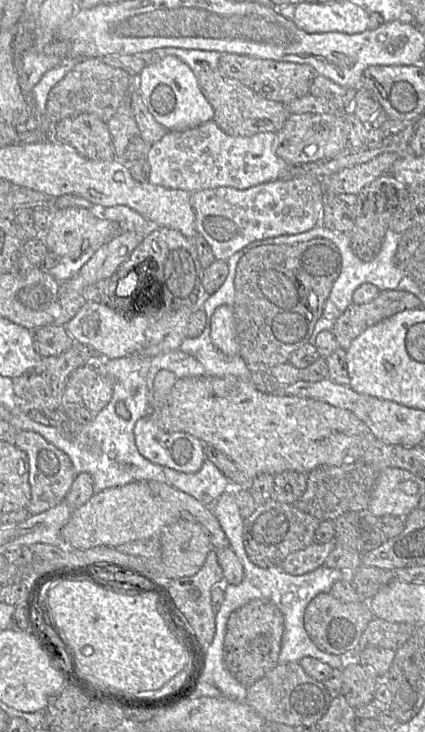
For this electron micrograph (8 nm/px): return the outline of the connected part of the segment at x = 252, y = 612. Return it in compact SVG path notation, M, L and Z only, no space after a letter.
M253 599L232 611L228 617L223 642L223 660L230 674L249 687L278 664L284 632L284 616L276 605Z

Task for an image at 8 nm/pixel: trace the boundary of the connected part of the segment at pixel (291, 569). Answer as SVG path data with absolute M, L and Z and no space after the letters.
M335 541L314 544L289 554L283 561L282 569L290 575L303 575L325 565L325 560L335 548Z

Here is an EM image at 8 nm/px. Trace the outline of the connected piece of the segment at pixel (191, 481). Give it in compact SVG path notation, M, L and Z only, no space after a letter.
M207 459L195 473L183 473L164 467L164 474L168 484L194 497L206 507L211 507L224 492L231 489L230 480Z

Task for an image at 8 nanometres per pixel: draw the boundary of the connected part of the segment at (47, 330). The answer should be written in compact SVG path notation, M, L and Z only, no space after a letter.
M50 324L33 331L34 347L42 357L57 356L67 351L74 339L65 326Z

